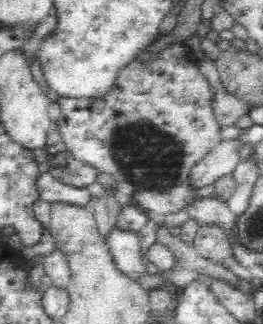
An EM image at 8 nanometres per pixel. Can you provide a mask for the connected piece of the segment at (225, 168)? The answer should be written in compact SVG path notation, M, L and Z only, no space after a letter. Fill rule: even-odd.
M234 140L221 141L218 146L200 158L188 173L186 185L189 189L197 191L202 186L211 184L218 175L230 173L239 161L234 149Z

